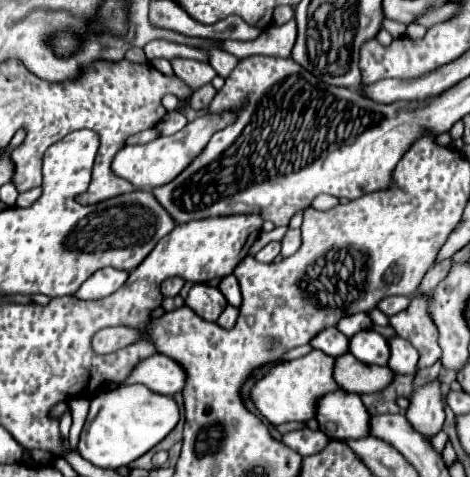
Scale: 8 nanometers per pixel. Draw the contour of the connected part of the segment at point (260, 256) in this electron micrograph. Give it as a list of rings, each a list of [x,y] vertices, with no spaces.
[[[271,242],[271,244],[267,244],[263,250],[259,250],[255,258],[257,258],[259,262],[273,262],[273,260],[279,256],[279,252],[281,252],[281,244],[279,244],[279,242]]]

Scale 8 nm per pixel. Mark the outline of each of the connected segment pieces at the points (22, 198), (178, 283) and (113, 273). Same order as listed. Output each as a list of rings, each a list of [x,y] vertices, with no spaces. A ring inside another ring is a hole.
[[[33,188],[33,190],[29,190],[29,192],[23,192],[23,194],[19,194],[19,198],[17,198],[17,206],[19,206],[19,208],[27,208],[27,206],[31,206],[39,196],[41,196],[41,190],[39,190],[39,188]]]
[[[167,278],[163,284],[161,284],[161,294],[163,296],[177,296],[183,288],[185,280],[183,278]]]
[[[115,268],[97,270],[97,274],[93,274],[93,276],[75,292],[75,298],[77,298],[77,300],[99,300],[99,298],[105,298],[105,296],[117,292],[117,290],[125,284],[127,276],[129,276],[129,272],[115,270]]]

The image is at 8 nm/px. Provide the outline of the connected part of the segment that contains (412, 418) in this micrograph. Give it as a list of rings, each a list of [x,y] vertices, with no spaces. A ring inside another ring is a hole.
[[[437,380],[413,390],[411,404],[405,412],[405,418],[409,420],[411,428],[419,432],[425,440],[431,440],[441,430],[445,412],[443,412],[441,390]]]

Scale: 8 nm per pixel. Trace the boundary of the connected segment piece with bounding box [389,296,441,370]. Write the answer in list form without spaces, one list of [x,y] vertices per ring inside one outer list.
[[[415,296],[407,310],[389,318],[395,332],[417,348],[419,352],[417,370],[429,368],[441,360],[437,328],[433,326],[433,320],[427,314],[427,300],[429,300],[427,296]]]

